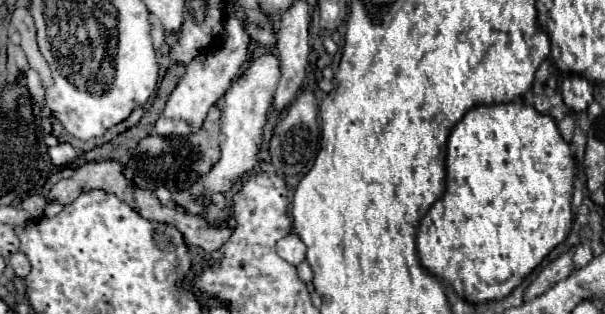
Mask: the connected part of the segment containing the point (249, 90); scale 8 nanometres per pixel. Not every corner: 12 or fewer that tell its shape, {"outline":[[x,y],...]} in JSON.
{"outline":[[266,54],[232,82],[222,108],[222,158],[198,178],[202,194],[172,202],[202,216],[258,162],[280,80]]}

